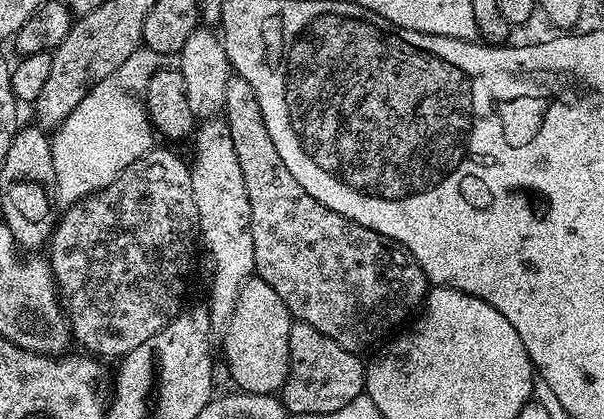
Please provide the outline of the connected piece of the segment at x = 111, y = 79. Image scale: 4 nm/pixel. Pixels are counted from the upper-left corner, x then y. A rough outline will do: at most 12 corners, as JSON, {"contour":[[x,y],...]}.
{"contour":[[139,48],[53,131],[72,207],[155,145],[143,99],[163,55]]}

